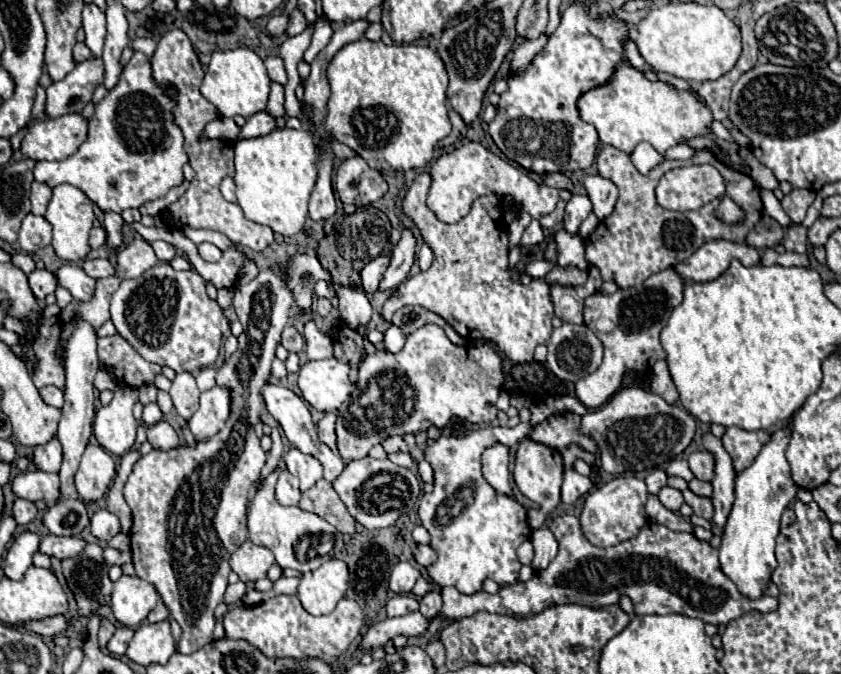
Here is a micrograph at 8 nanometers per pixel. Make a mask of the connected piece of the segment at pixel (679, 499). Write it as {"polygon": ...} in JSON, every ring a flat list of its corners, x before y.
{"polygon":[[663,486,657,496,663,502,663,506,669,508,669,510,673,510,673,512,677,512,681,508,681,504,685,502,683,494,679,490,675,490,675,488,669,488,669,486]]}

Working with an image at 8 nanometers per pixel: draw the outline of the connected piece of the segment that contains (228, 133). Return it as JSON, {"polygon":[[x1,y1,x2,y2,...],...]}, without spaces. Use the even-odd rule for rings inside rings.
{"polygon":[[243,116,217,118,217,120,213,120,213,122,205,128,203,136,205,136,205,138,219,138,219,140,233,142,233,140,237,140,237,136,239,136,243,124,245,124,245,118,243,118]]}

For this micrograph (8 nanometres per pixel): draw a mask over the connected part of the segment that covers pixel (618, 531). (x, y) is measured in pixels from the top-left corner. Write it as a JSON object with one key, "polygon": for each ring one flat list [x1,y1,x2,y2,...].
{"polygon":[[623,474,613,478,611,482,603,484,601,488,587,494,583,510,581,510,581,532,583,536,601,548,615,546,623,540,631,540,639,534,643,524,647,524,645,516,645,500,647,500,647,486,633,474]]}

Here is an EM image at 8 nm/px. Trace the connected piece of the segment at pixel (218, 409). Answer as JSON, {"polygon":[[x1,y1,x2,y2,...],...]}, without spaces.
{"polygon":[[215,386,201,394,201,406,189,420,189,430,197,440,211,440,227,422,231,396,227,388]]}

